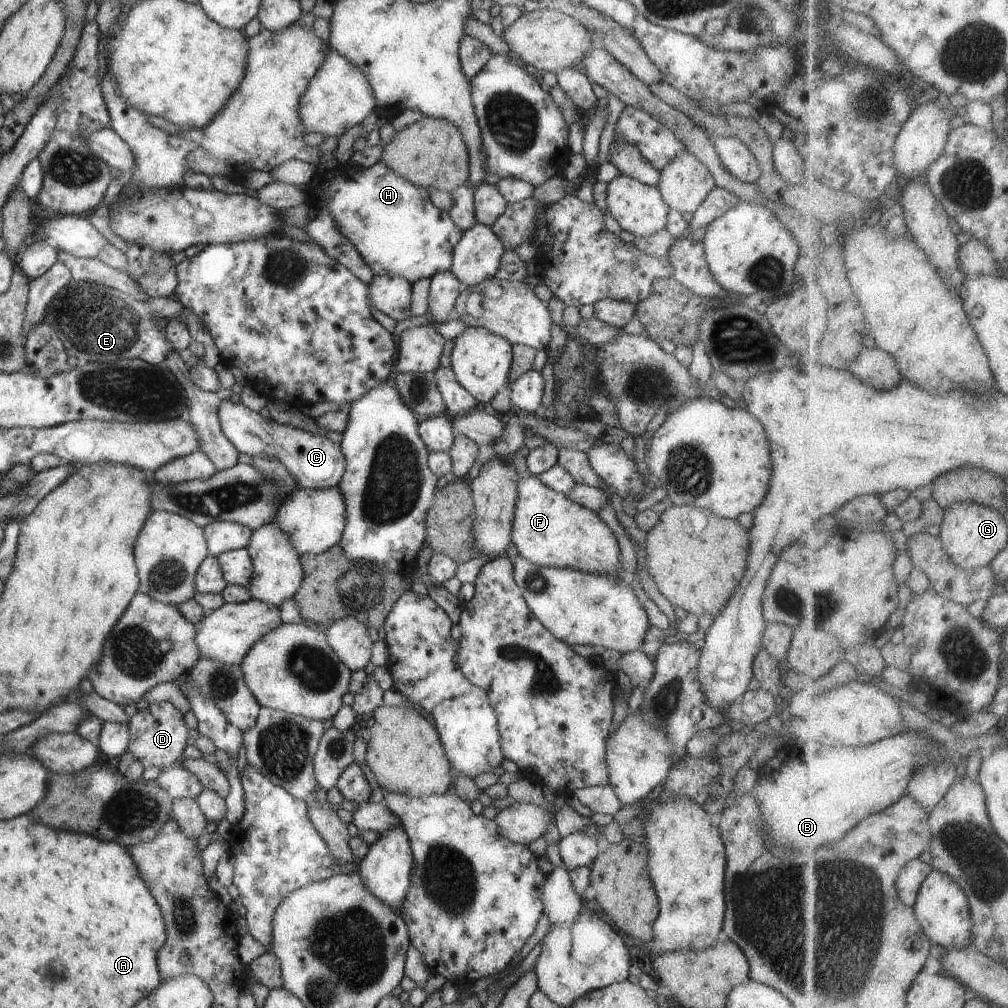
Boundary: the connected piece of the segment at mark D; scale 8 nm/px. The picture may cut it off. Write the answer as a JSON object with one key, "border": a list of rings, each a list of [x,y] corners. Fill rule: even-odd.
{"border":[[[153,702],[139,710],[129,721],[130,744],[128,748],[142,765],[168,769],[179,758],[187,746],[188,728],[184,726],[183,714],[170,702]]]}

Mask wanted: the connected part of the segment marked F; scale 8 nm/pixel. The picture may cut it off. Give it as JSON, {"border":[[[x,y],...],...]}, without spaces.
{"border":[[[528,470],[519,474],[519,494],[512,523],[511,541],[519,555],[535,565],[562,567],[592,574],[622,574],[620,549],[612,530],[596,511],[554,492]]]}

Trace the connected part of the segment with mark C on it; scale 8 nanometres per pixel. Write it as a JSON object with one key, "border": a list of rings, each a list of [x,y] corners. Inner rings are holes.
{"border":[[[229,400],[219,406],[218,416],[222,432],[232,442],[238,452],[252,457],[268,457],[281,462],[295,478],[297,486],[305,489],[329,489],[336,486],[343,477],[346,459],[340,445],[324,434],[314,434],[310,430],[283,425],[274,419],[263,418],[260,413],[251,411],[244,405]]]}

